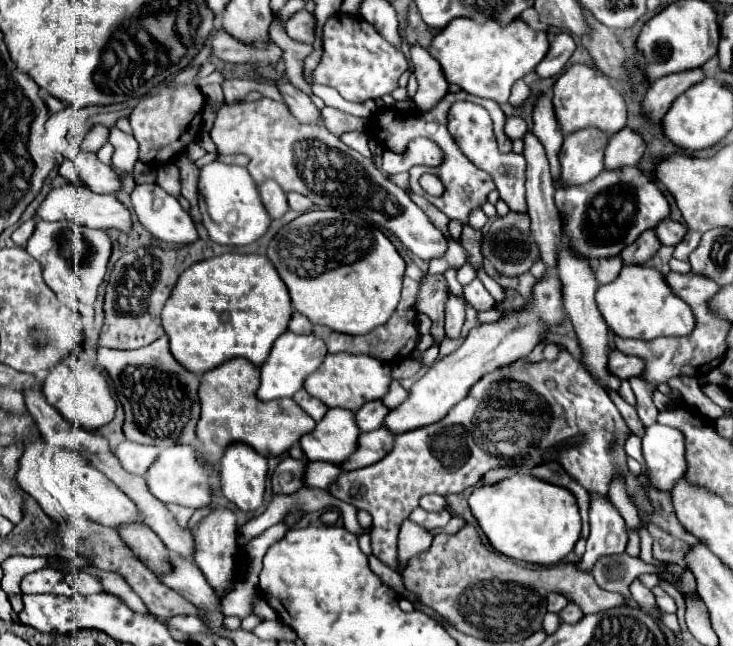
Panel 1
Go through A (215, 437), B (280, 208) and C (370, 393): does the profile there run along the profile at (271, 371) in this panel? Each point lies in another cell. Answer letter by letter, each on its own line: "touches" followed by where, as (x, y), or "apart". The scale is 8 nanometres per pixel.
A: touches (267, 400)
B: apart
C: touches (314, 370)

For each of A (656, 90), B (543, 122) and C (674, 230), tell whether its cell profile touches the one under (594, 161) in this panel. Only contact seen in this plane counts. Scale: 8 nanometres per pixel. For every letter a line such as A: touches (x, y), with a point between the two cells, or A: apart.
A: apart
B: touches (558, 159)
C: apart

